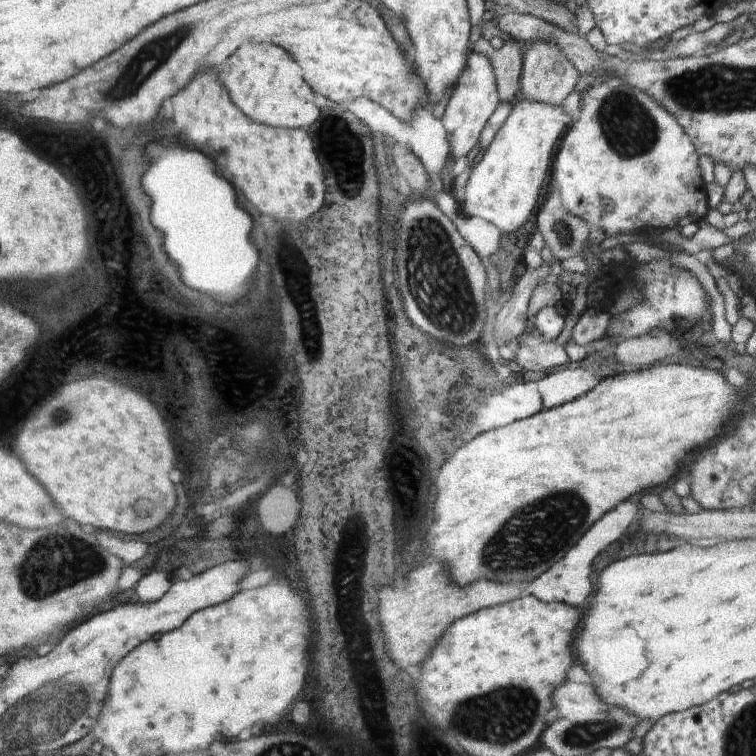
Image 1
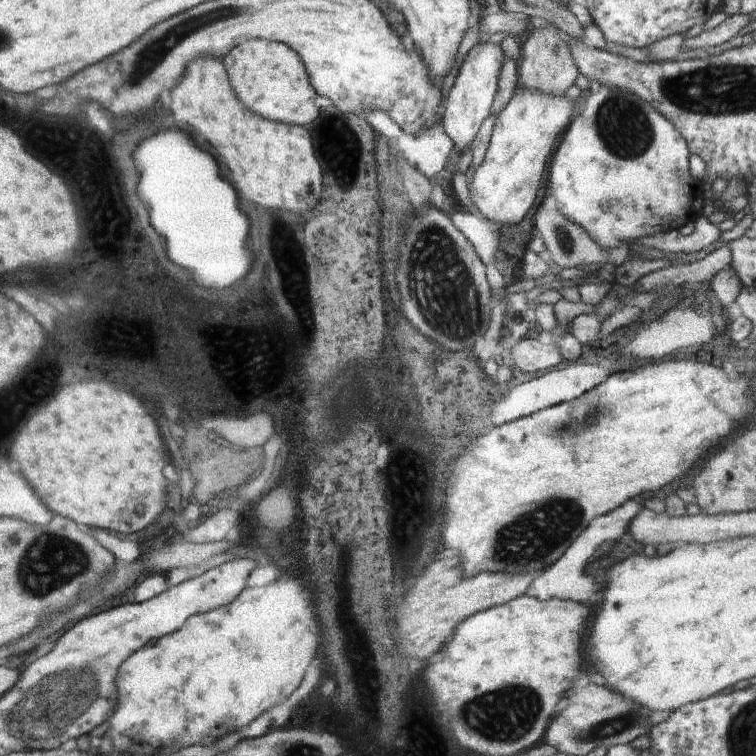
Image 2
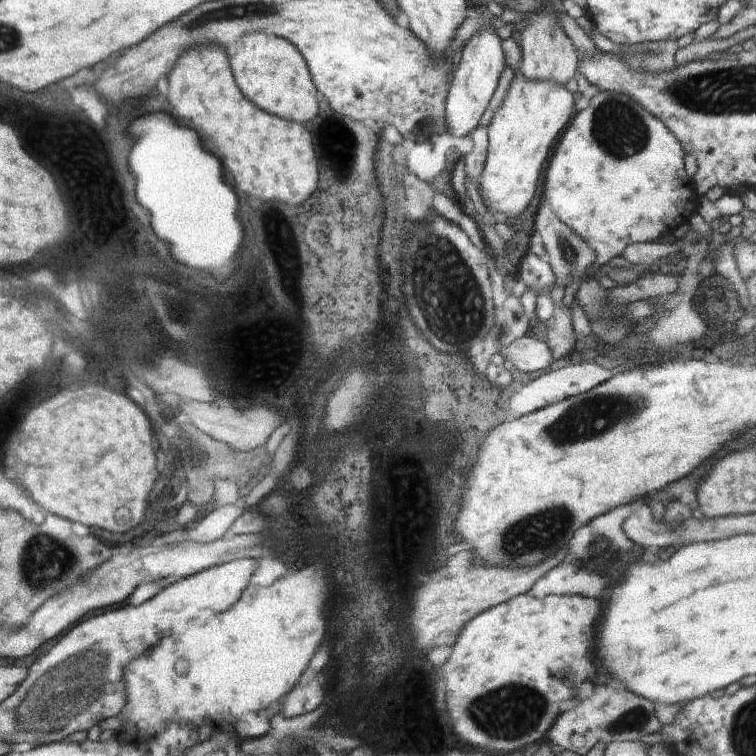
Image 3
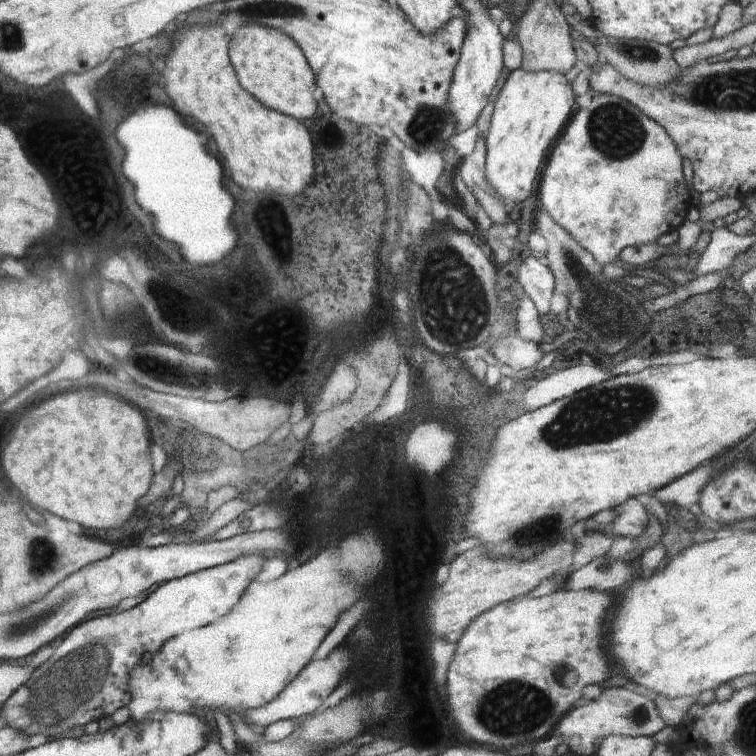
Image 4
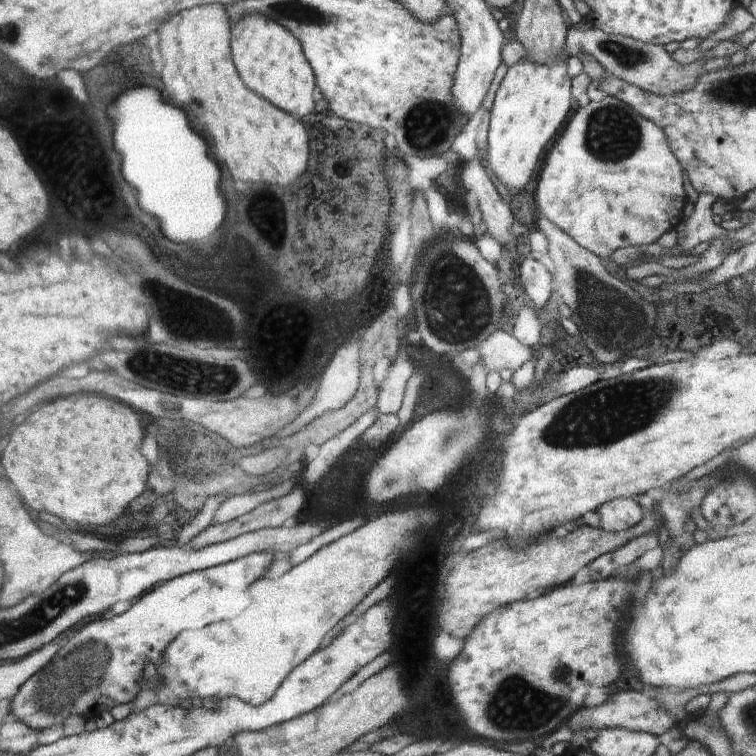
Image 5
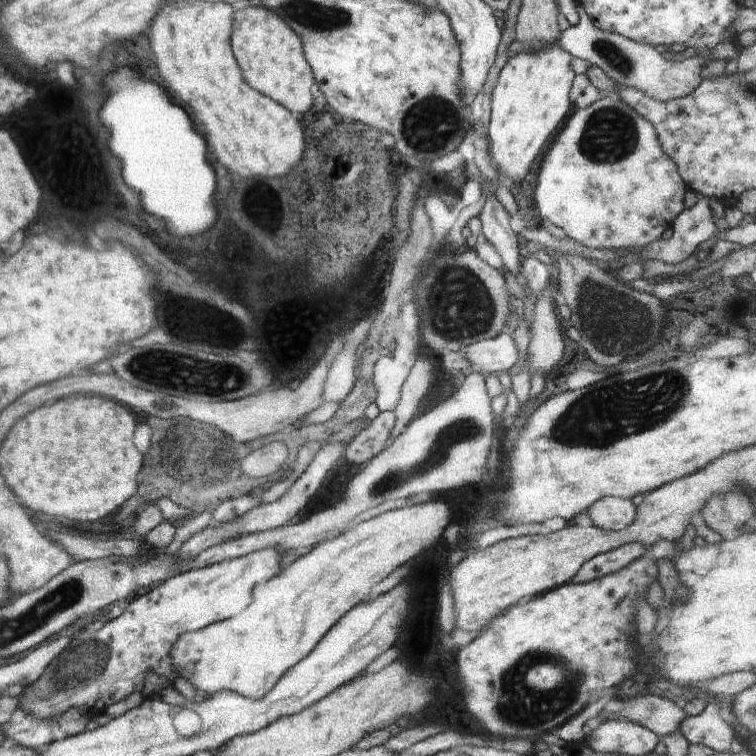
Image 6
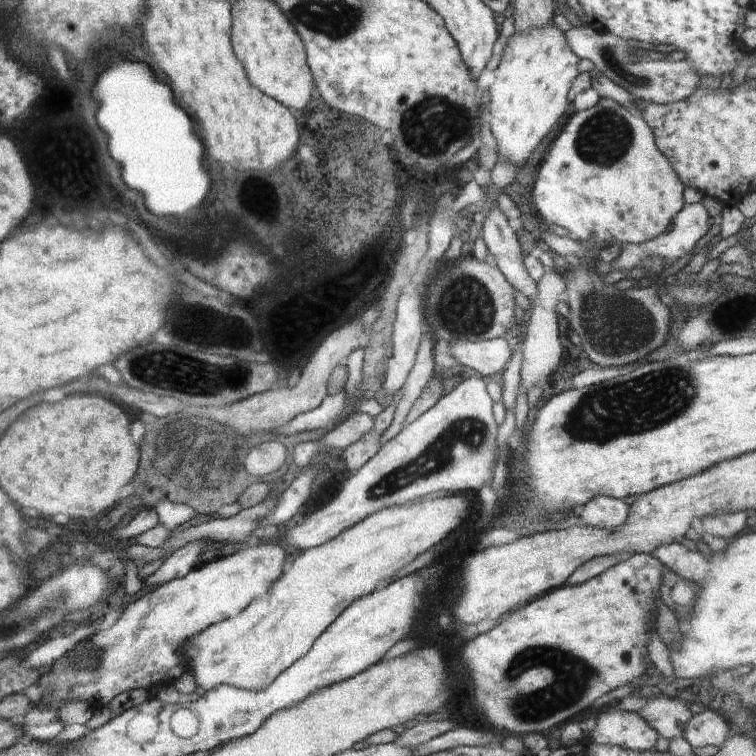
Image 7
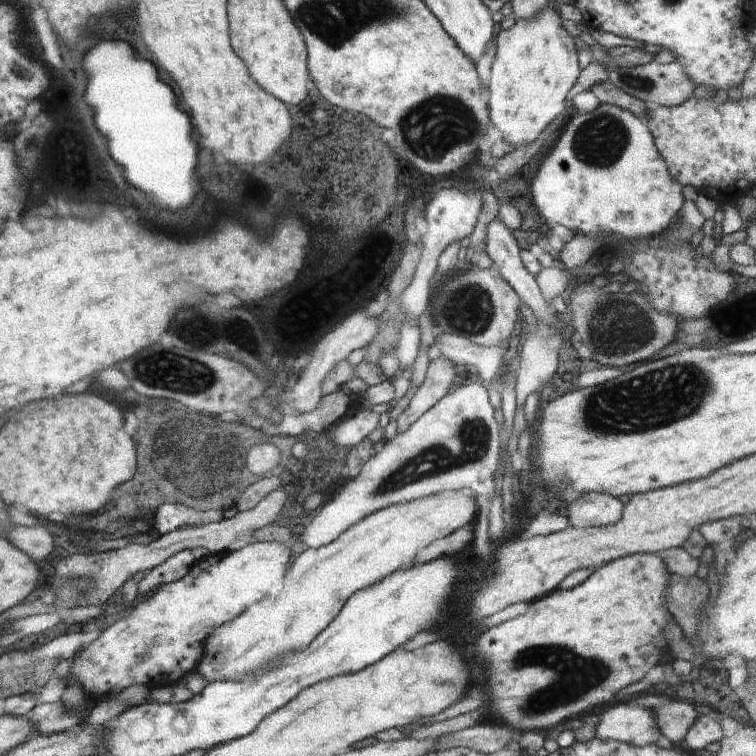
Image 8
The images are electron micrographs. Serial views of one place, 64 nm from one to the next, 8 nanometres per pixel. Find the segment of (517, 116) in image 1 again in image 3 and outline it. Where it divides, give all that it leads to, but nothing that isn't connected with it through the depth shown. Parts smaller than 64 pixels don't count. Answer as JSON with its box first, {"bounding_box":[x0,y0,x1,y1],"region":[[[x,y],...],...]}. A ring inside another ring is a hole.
{"bounding_box":[479,70,574,220],"region":[[[518,70],[488,126],[485,165],[479,178],[479,192],[488,212],[502,220],[526,210],[548,163],[548,148],[558,131],[574,117],[572,93],[556,81],[527,79]]]}

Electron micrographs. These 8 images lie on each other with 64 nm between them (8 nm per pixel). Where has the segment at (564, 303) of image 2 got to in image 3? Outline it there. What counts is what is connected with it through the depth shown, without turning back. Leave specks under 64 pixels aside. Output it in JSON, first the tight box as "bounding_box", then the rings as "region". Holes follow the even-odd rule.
{"bounding_box":[547,305,577,361],"region":[[[563,305],[548,331],[547,345],[551,349],[552,360],[556,361],[570,354],[577,338],[572,326],[571,308]]]}

